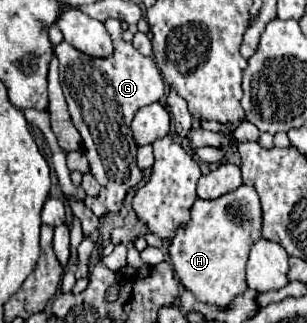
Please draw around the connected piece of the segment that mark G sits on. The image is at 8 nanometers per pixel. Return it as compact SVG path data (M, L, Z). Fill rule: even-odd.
M107 19L105 27L115 45L113 57L109 59L85 57L71 45L55 45L59 59L59 81L69 115L75 129L81 133L83 153L89 159L91 173L101 185L99 197L85 197L85 205L97 217L119 211L127 191L141 181L141 169L135 161L137 145L129 125L137 109L159 101L165 93L165 81L159 67L155 65L155 59L141 55L131 43L121 39L121 21Z

